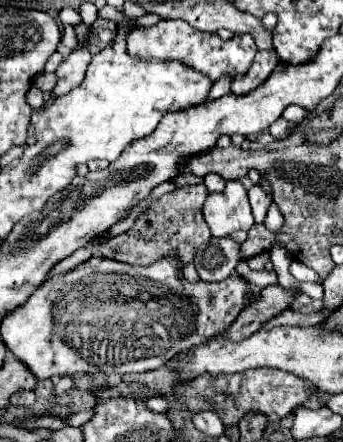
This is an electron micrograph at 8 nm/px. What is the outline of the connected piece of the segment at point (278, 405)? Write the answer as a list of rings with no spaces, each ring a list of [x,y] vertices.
[[[258,368],[250,372],[238,374],[204,374],[194,380],[194,384],[178,384],[178,394],[186,402],[190,412],[196,410],[212,410],[212,404],[218,406],[218,416],[226,426],[238,424],[238,420],[250,412],[260,410],[268,416],[268,420],[278,422],[284,416],[292,414],[292,410],[308,400],[308,388],[312,382],[302,380],[290,372],[274,370],[274,368]]]

